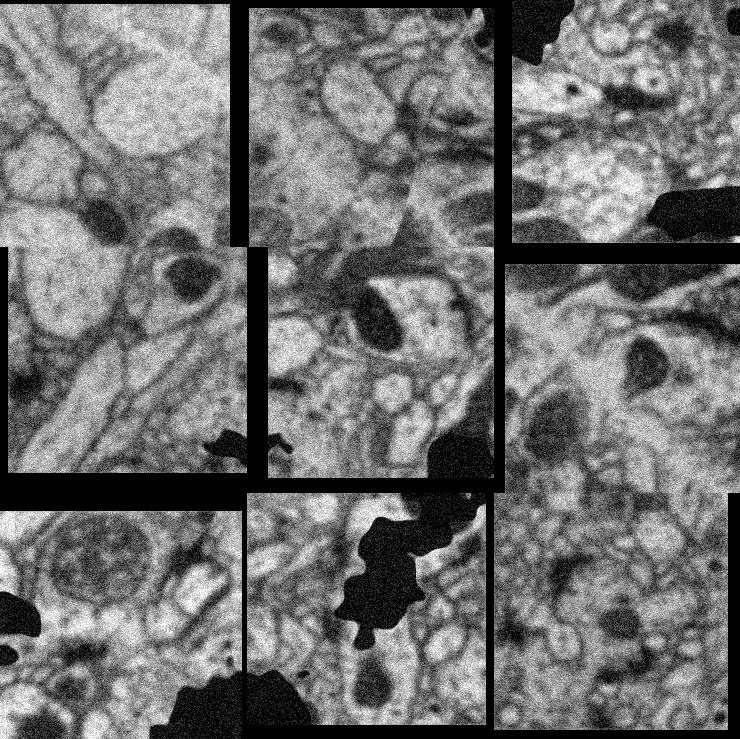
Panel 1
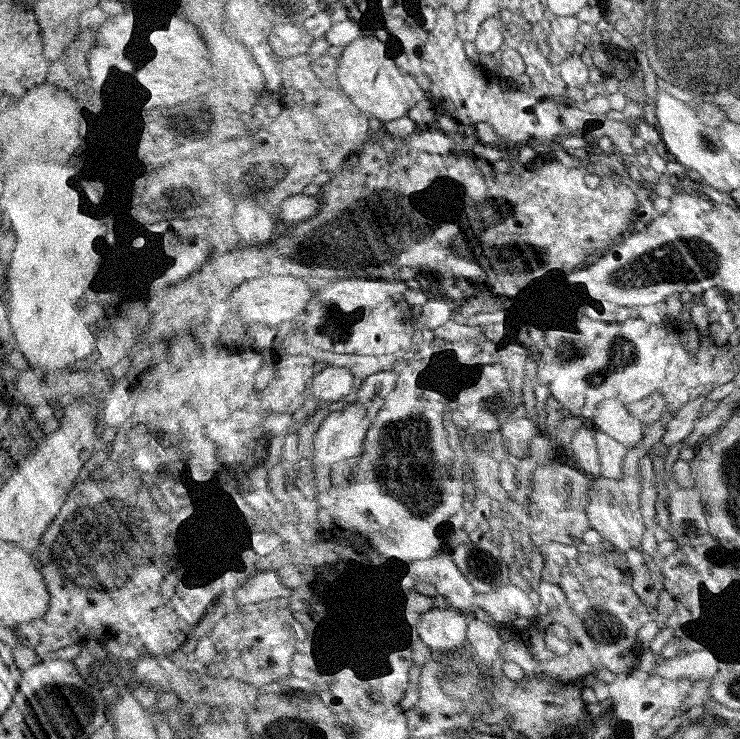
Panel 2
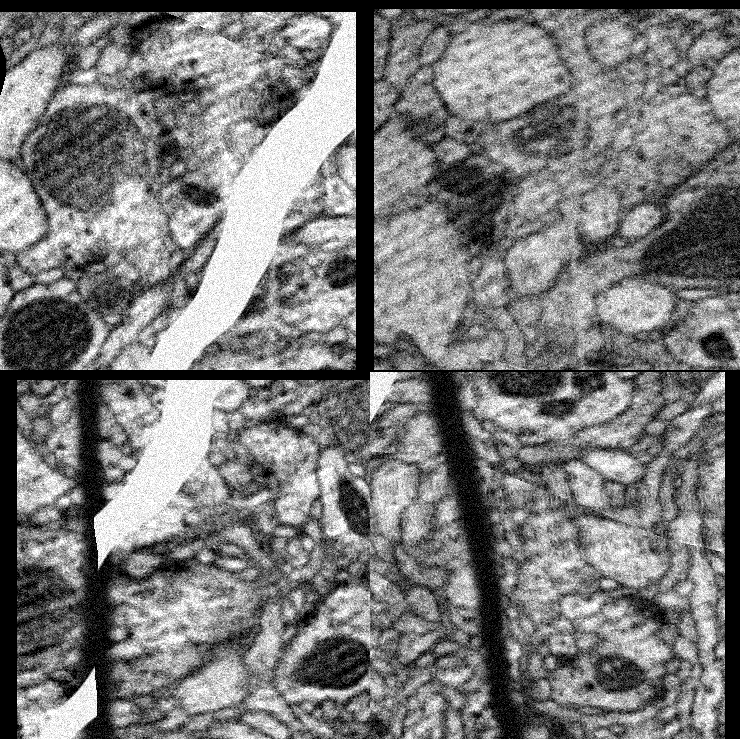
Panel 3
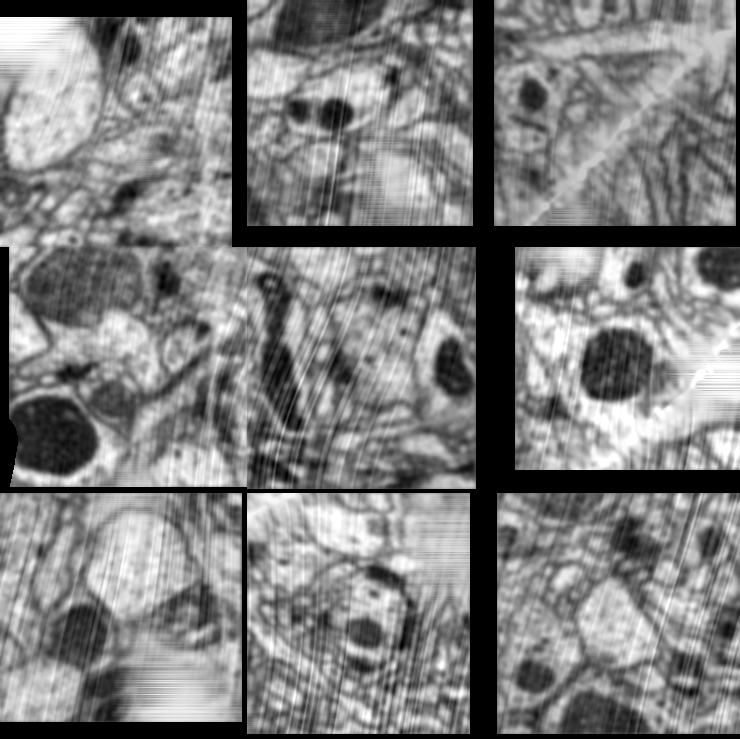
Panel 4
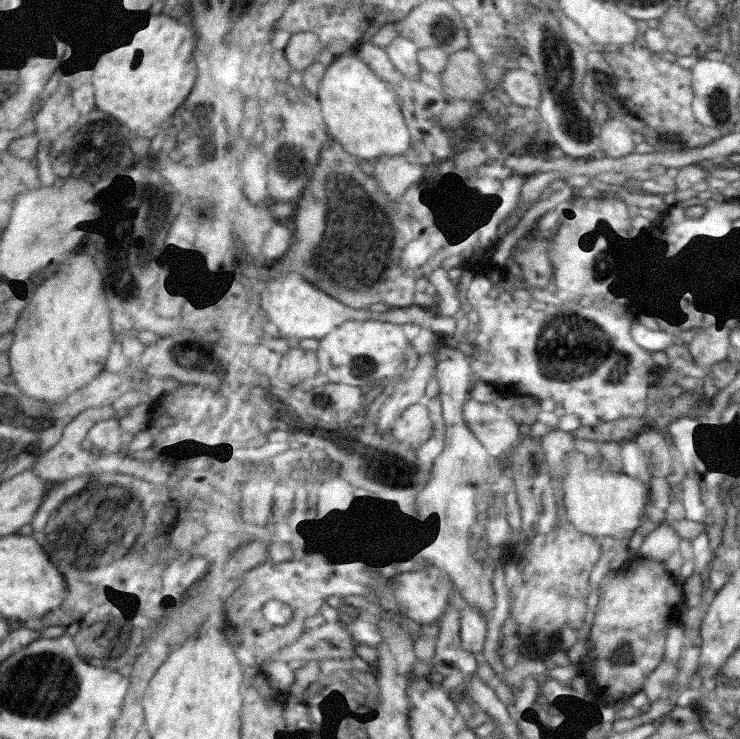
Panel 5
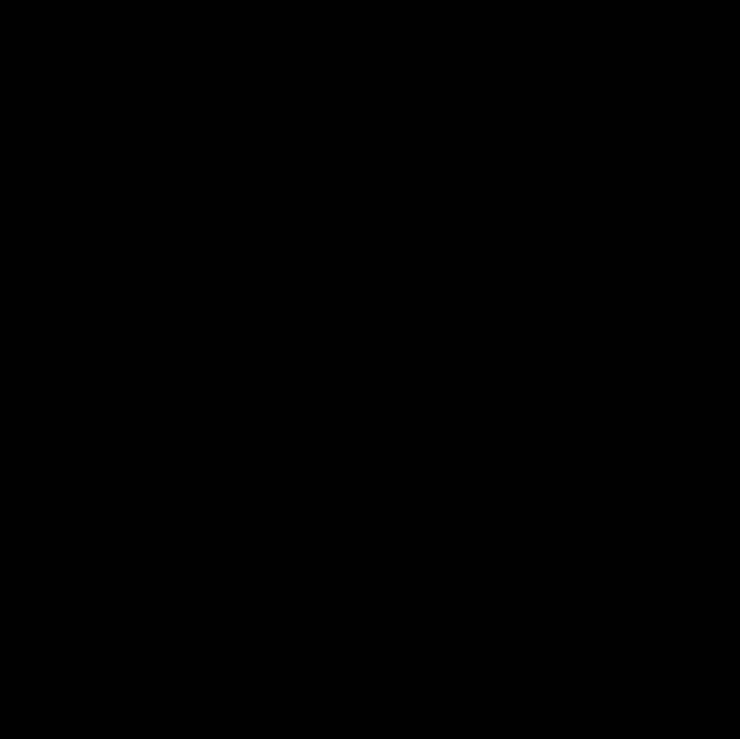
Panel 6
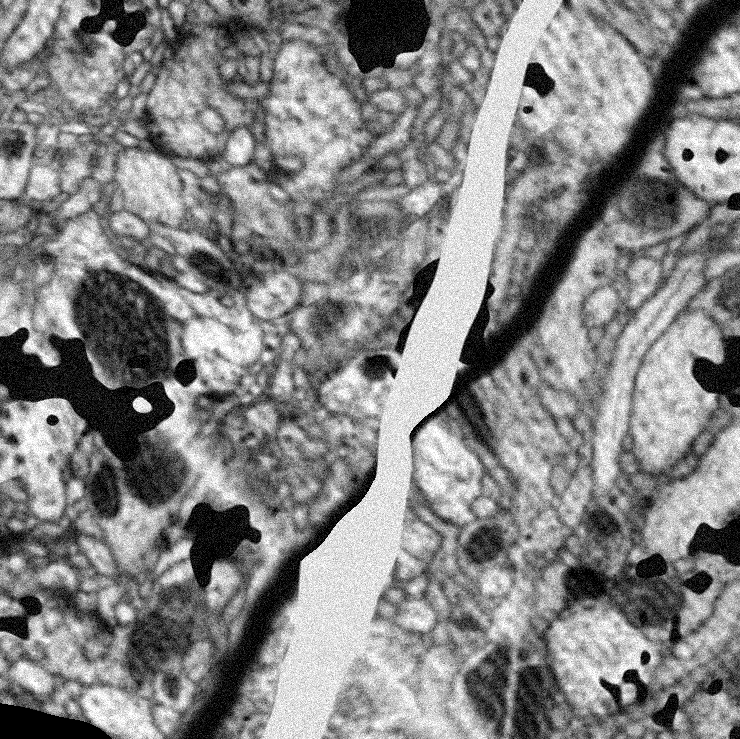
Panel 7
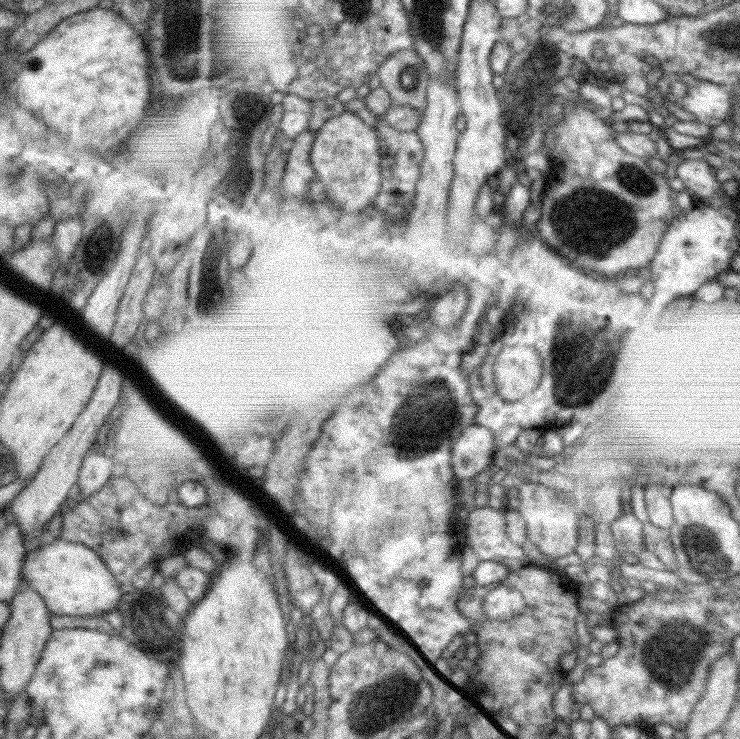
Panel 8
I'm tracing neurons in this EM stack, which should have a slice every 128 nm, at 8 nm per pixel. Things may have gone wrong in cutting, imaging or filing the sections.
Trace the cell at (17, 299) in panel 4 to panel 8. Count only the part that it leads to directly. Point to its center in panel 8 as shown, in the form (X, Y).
(67, 574)

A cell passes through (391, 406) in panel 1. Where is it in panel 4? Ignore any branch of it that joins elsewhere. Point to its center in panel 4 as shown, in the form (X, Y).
(319, 159)

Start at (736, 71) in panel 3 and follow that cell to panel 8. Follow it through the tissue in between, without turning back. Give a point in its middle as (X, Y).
(347, 153)

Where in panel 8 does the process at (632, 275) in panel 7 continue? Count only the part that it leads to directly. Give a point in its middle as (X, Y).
(95, 471)

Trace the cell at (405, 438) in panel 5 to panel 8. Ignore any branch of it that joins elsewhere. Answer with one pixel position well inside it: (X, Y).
(474, 452)

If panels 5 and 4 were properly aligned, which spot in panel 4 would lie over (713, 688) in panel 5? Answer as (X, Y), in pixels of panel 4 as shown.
(451, 682)

